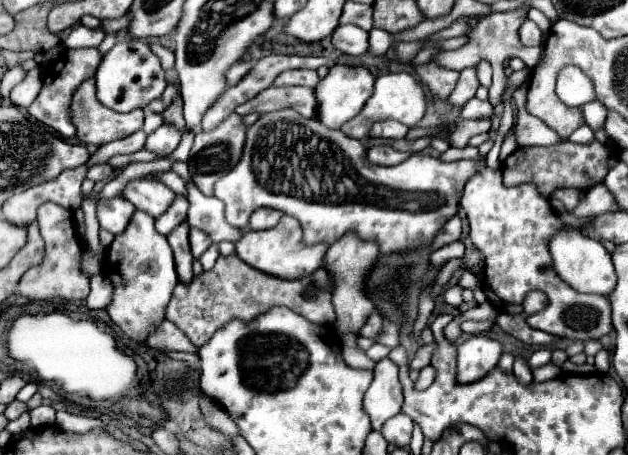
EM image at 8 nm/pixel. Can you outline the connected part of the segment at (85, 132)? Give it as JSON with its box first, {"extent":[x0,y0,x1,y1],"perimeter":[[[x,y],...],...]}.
{"extent":[72,78,144,146],"perimeter":[[[88,78],[80,84],[80,88],[76,90],[74,94],[74,102],[72,102],[72,122],[76,124],[78,128],[78,138],[86,144],[96,144],[96,146],[102,146],[102,144],[108,144],[112,140],[120,140],[120,138],[126,138],[130,134],[134,134],[136,130],[142,128],[144,124],[144,110],[138,108],[134,112],[128,112],[128,114],[120,114],[120,112],[114,112],[106,106],[102,106],[98,100],[96,100],[96,88],[94,88],[94,78]]]}

